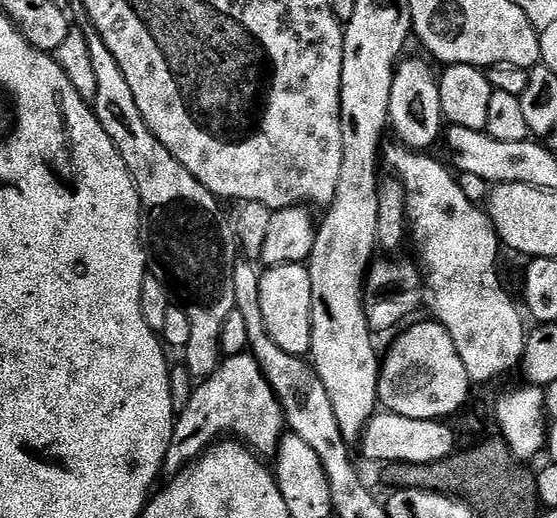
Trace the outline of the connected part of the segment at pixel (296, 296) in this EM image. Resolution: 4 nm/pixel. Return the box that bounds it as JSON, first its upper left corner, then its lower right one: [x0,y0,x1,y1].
[261,264,313,358]

